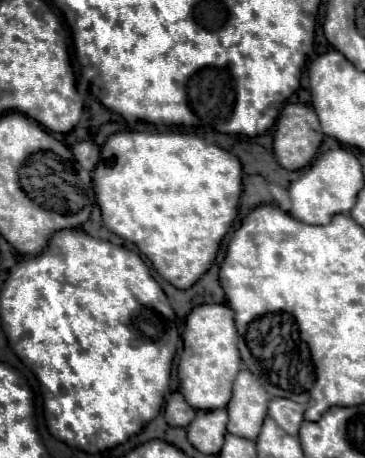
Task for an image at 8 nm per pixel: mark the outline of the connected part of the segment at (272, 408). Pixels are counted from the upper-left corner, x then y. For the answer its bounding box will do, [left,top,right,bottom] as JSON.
[268,398,306,436]

